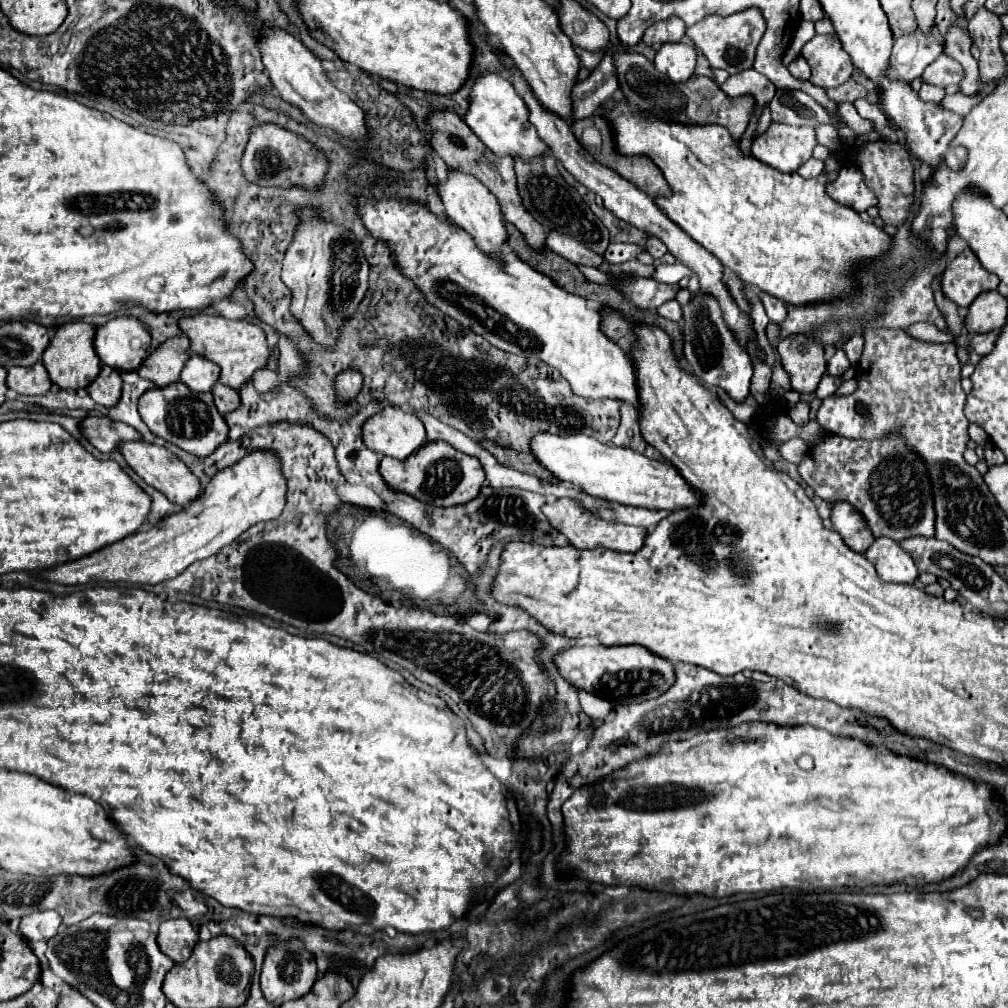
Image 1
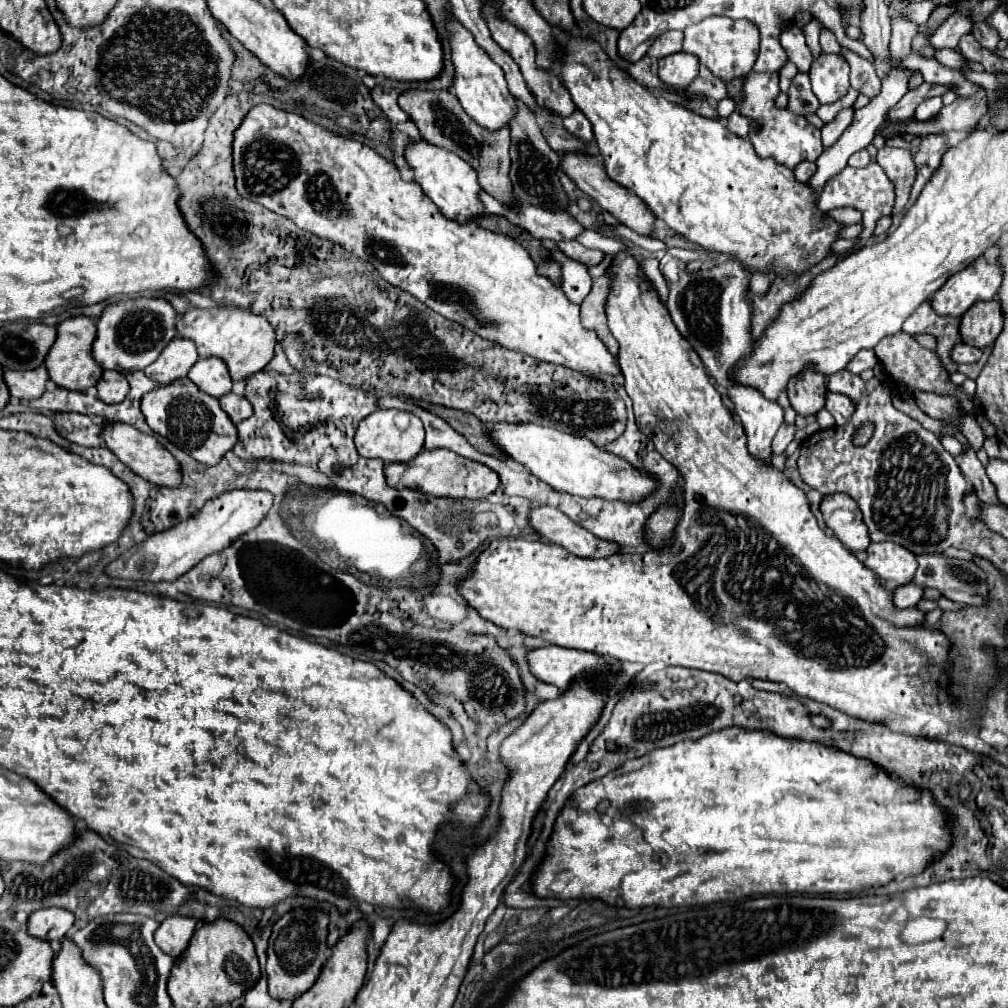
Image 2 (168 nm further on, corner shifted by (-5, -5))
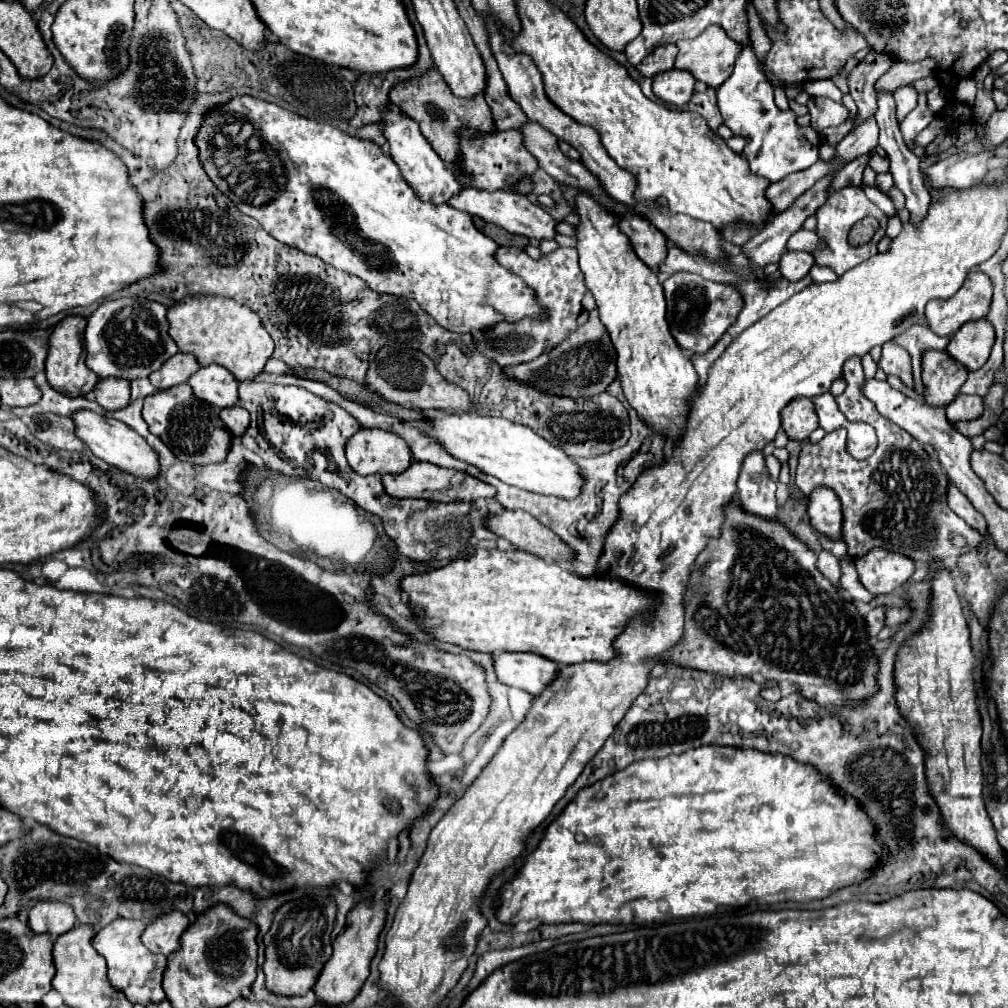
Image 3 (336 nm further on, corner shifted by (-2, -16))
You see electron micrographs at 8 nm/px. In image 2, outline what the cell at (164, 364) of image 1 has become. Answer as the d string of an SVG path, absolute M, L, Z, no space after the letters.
M172 339L160 357L144 369L146 377L160 385L168 385L188 375L188 369L198 361L196 345L188 339Z

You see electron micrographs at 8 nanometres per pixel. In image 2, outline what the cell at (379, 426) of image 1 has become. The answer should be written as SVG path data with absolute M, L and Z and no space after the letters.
M378 409L360 423L354 443L358 453L364 457L378 457L386 463L404 463L412 461L424 449L424 427L422 421L408 411Z

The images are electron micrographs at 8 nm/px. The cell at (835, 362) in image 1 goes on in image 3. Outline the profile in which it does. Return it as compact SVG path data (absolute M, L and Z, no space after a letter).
M851 358L847 360L847 364L843 364L843 378L847 380L847 388L841 396L837 396L837 406L839 410L845 414L847 420L851 422L867 422L875 428L877 432L877 448L875 452L865 458L865 460L855 460L853 456L847 454L847 430L839 428L835 432L829 432L821 442L817 444L805 444L801 456L799 456L799 466L795 472L795 484L801 488L801 492L805 496L809 496L819 484L825 484L829 488L835 490L835 494L839 496L841 504L843 504L843 542L847 544L847 552L849 556L857 558L867 554L871 548L887 548L893 552L901 552L909 558L913 558L915 562L945 562L945 560L955 560L959 556L963 556L965 552L977 548L977 544L983 540L983 536L979 532L975 532L967 522L959 520L959 516L955 516L955 512L951 512L951 508L947 506L947 474L943 472L943 466L939 462L935 462L929 454L925 454L925 450L921 448L921 444L907 432L903 432L903 428L899 428L897 424L891 424L887 418L879 416L879 412L875 410L875 404L871 404L871 400L867 400L861 394L861 384L863 384L863 368L861 368L861 360L859 358Z

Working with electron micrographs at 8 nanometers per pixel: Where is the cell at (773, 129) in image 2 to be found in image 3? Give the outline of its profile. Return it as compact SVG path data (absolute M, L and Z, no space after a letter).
M749 42L741 44L741 54L735 64L729 80L717 90L717 102L725 126L731 128L733 136L745 138L745 158L751 166L751 172L767 178L769 182L783 180L793 172L801 172L819 160L821 136L811 132L811 128L801 128L795 122L791 110L783 112L773 102L773 88L767 82L765 74L759 70L759 60Z

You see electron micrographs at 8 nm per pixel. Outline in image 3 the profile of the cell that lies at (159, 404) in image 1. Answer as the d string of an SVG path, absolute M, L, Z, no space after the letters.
M189 384L171 386L167 390L159 390L147 396L145 406L143 406L143 418L149 430L155 436L159 436L175 452L175 456L183 462L189 462L193 466L215 464L215 462L223 462L229 454L231 432L219 420L219 410L195 398Z

